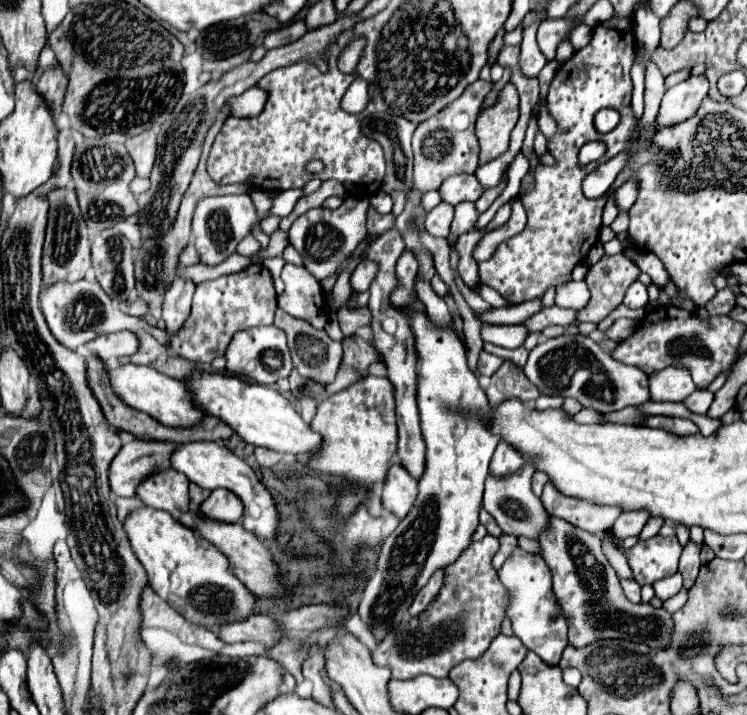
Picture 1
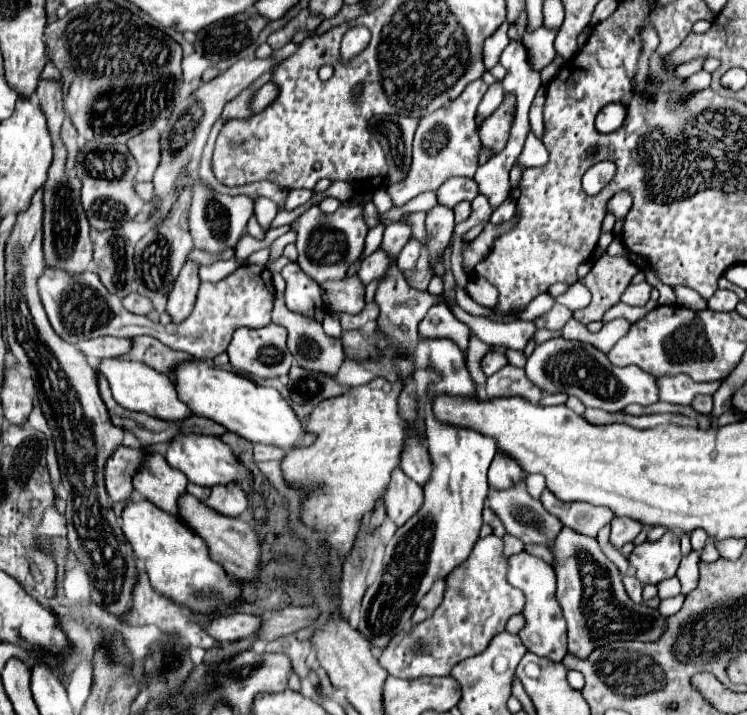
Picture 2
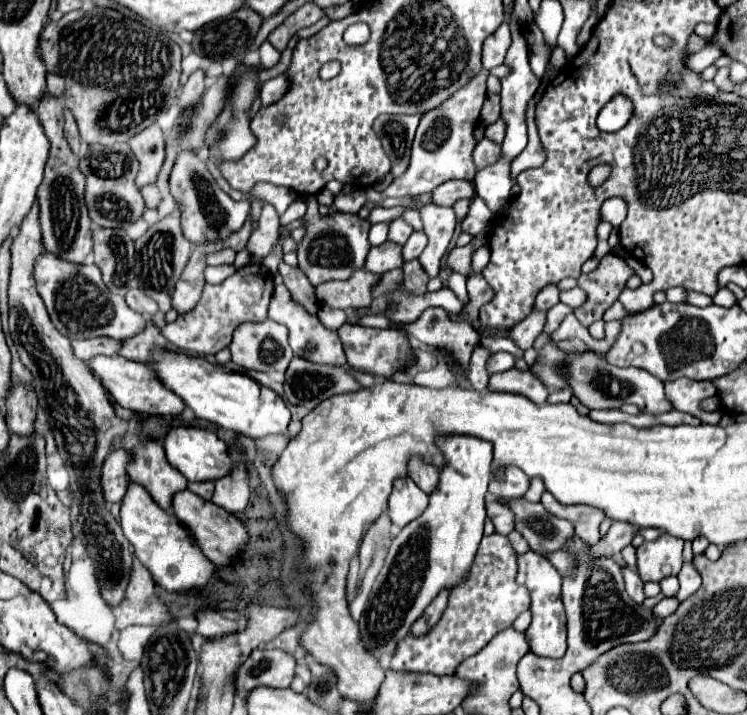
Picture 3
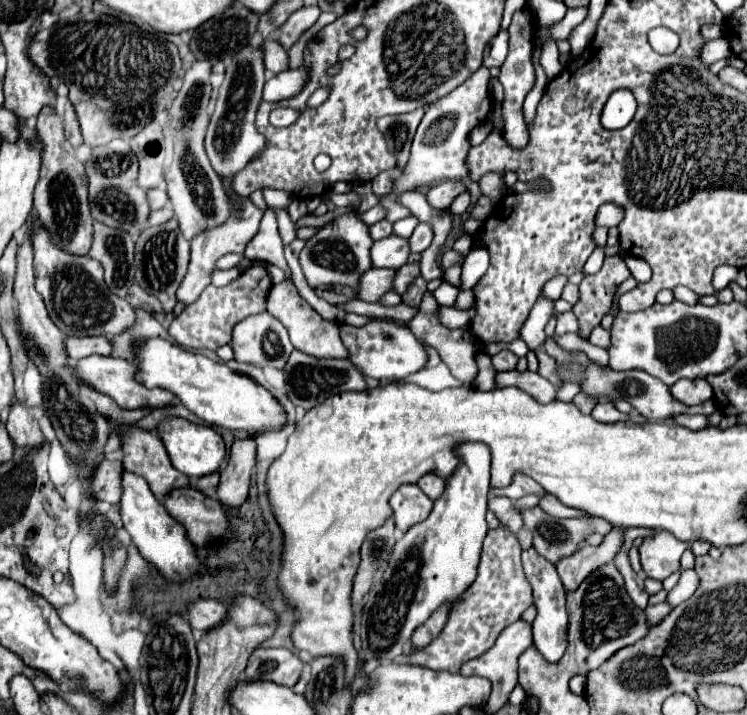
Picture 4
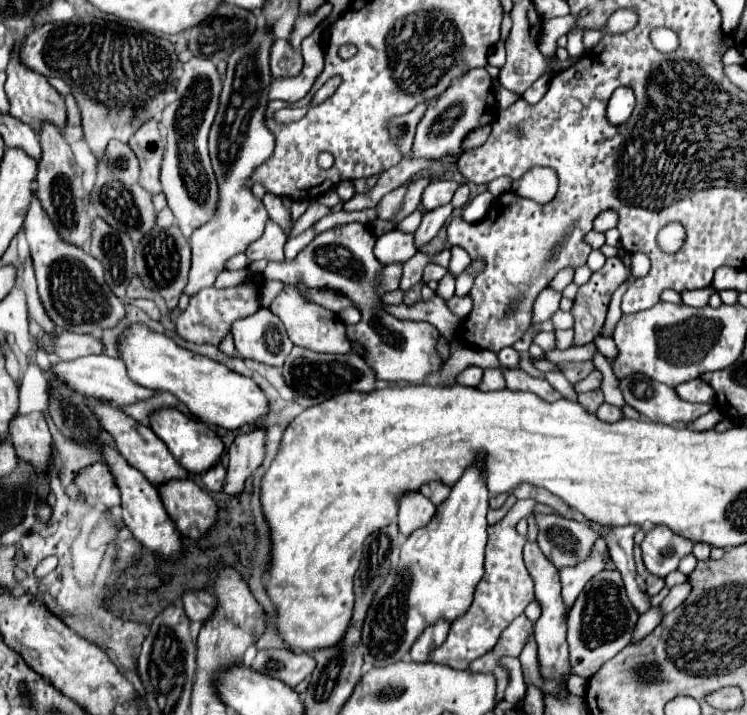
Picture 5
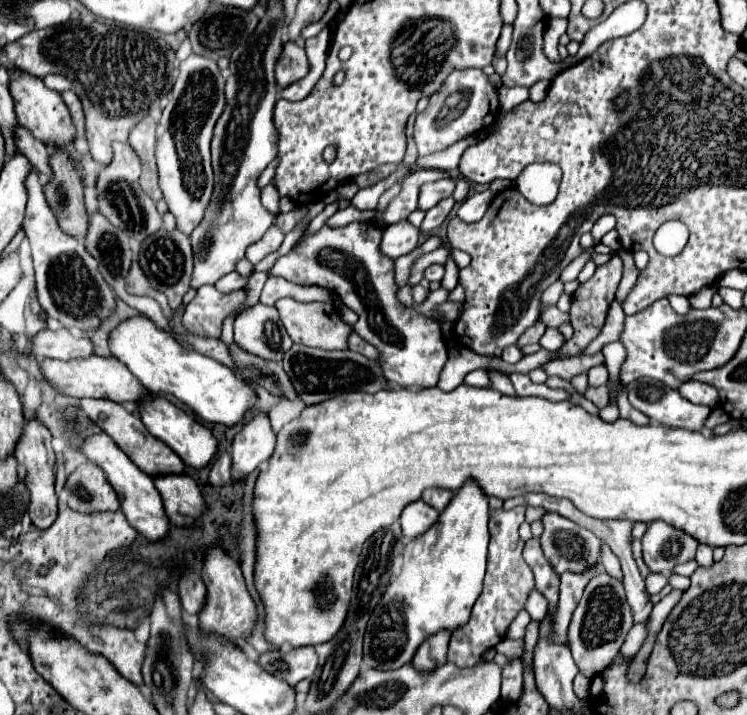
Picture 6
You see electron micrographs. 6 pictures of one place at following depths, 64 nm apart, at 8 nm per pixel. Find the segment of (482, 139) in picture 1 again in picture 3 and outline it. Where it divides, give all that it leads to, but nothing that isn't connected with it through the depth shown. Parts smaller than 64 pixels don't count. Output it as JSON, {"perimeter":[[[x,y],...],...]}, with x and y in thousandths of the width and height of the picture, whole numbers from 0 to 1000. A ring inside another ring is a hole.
{"perimeter":[[[667,165],[661,173],[651,176],[651,185],[648,185],[648,193],[659,196],[661,201],[672,201],[675,199],[675,185],[677,185],[677,173],[672,165]]]}

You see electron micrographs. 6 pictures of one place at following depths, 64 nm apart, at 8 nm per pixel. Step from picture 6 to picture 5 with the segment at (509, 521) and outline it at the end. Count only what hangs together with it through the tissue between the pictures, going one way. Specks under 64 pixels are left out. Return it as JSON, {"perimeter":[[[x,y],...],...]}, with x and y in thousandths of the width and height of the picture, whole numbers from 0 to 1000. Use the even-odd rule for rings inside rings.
{"perimeter":[[[691,699],[691,705],[667,733],[653,736],[648,806],[635,825],[635,842],[627,850],[624,862],[613,862],[605,870],[594,901],[589,906],[581,906],[578,917],[573,917],[576,926],[594,929],[608,937],[624,937],[632,923],[648,917],[664,903],[675,878],[688,864],[693,864],[701,856],[701,850],[715,839],[715,817],[699,786],[699,766],[704,761],[704,752],[696,750],[688,738],[696,724],[710,722],[715,708],[718,708],[715,699]]]}

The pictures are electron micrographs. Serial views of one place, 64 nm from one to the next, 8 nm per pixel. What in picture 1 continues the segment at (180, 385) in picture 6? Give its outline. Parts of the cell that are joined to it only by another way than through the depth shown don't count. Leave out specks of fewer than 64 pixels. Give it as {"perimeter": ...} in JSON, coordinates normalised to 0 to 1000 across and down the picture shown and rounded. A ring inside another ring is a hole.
{"perimeter":[[[262,520],[252,534],[260,562],[273,571],[276,579],[300,587],[327,618],[337,624],[353,624],[369,632],[415,635],[431,624],[431,610],[410,593],[394,568],[367,543],[348,540],[343,534],[329,534],[316,526],[297,526],[292,520]]]}

